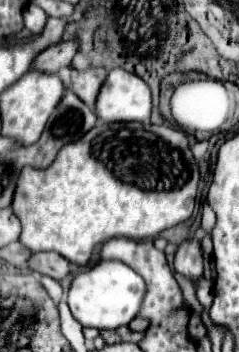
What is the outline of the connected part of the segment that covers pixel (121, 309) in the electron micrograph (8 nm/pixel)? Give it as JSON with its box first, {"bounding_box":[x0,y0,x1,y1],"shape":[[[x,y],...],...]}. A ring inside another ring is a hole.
{"bounding_box":[66,260,146,330],"shape":[[[100,260],[92,264],[88,270],[74,276],[66,302],[74,318],[82,326],[92,326],[98,330],[106,330],[106,328],[112,330],[118,326],[126,326],[132,318],[136,318],[144,292],[146,292],[144,280],[126,264],[118,260]]]}

